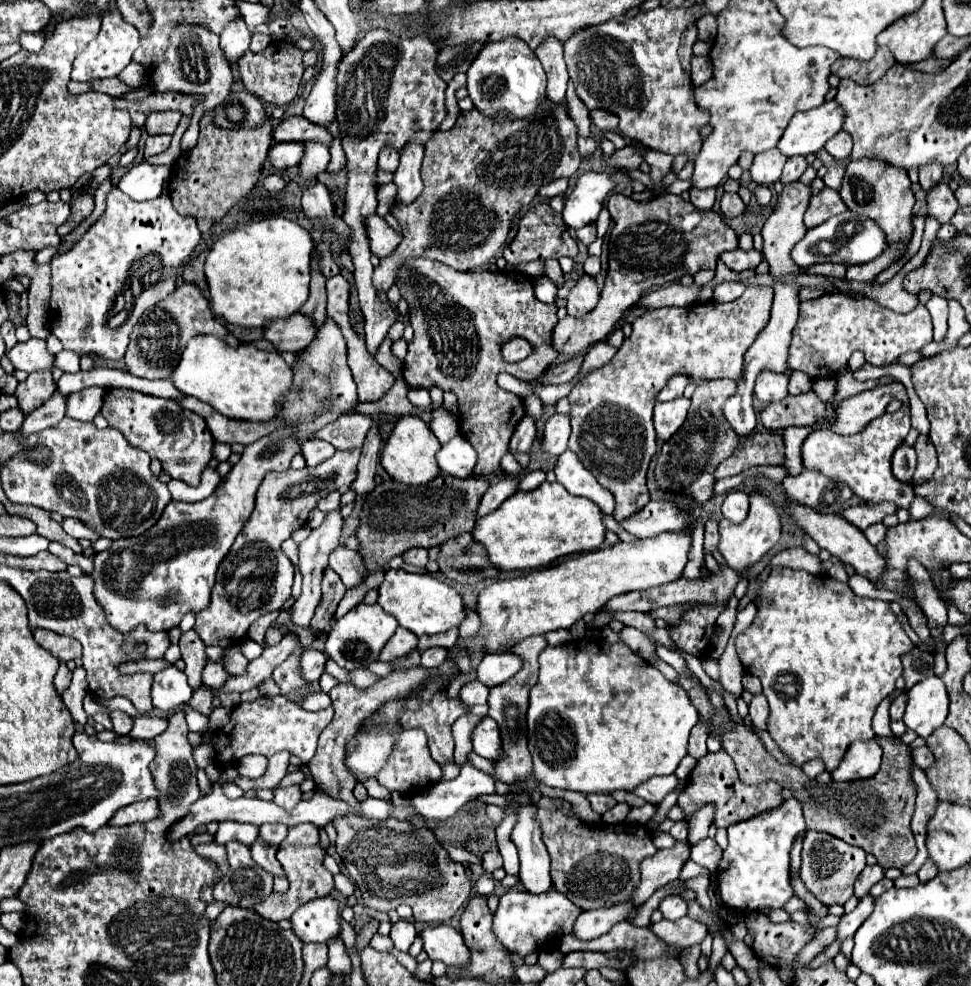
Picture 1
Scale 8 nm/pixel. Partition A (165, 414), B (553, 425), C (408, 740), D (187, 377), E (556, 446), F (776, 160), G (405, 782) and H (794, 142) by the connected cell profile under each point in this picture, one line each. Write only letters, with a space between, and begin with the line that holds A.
A
B E
C G
D
F
H

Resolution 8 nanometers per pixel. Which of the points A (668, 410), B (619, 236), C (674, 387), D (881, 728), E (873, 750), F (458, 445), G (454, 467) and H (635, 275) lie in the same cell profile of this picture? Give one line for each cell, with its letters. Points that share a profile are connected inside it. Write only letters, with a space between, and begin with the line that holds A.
A
B H
C
D
E
F G

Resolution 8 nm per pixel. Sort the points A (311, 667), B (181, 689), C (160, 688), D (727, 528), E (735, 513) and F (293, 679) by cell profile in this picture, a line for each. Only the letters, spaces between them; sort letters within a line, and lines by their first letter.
A
B C
D
E
F

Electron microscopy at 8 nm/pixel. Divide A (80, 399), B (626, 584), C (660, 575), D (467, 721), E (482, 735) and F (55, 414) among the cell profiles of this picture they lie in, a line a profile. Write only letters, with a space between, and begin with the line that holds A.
A
B C
D
E
F

